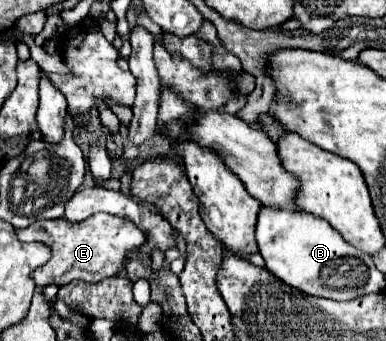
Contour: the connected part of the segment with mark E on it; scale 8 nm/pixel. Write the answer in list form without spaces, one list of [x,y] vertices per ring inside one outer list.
[[[102,212],[76,224],[64,218],[36,220],[28,228],[18,230],[16,234],[22,242],[42,242],[52,250],[52,258],[44,266],[32,272],[32,278],[38,288],[44,288],[48,284],[64,286],[72,280],[98,282],[116,276],[126,266],[128,254],[132,250],[138,250],[146,242],[144,232],[136,224],[132,224],[132,220],[112,214],[102,214]]]

